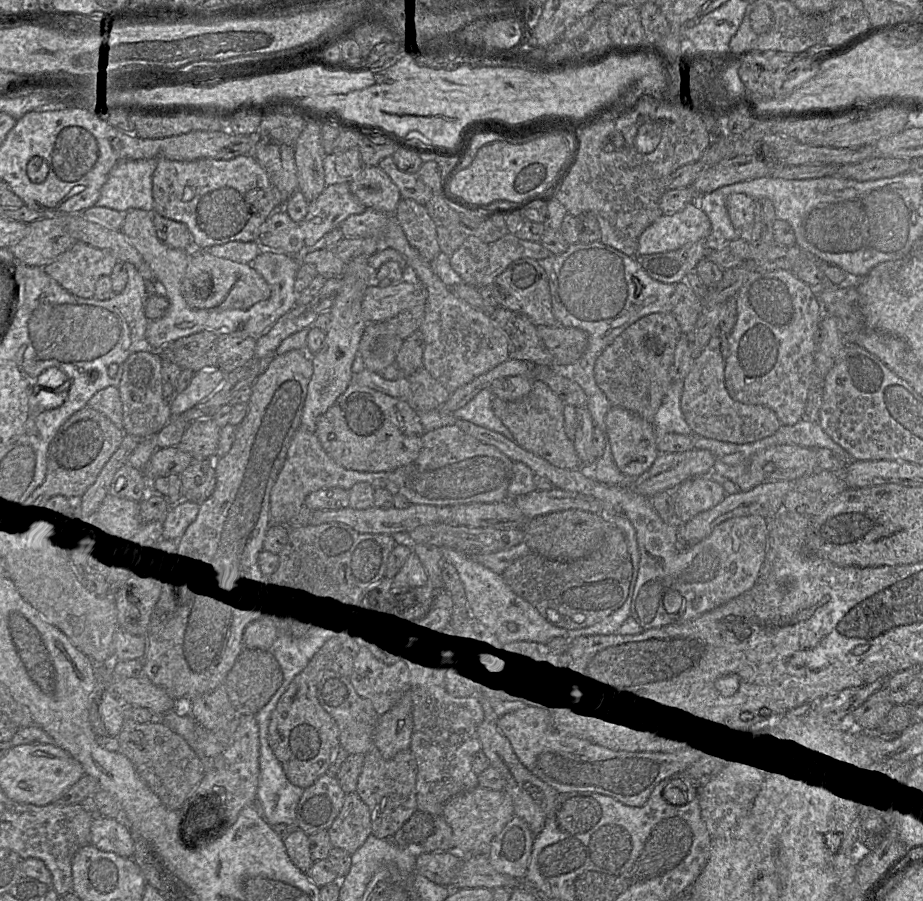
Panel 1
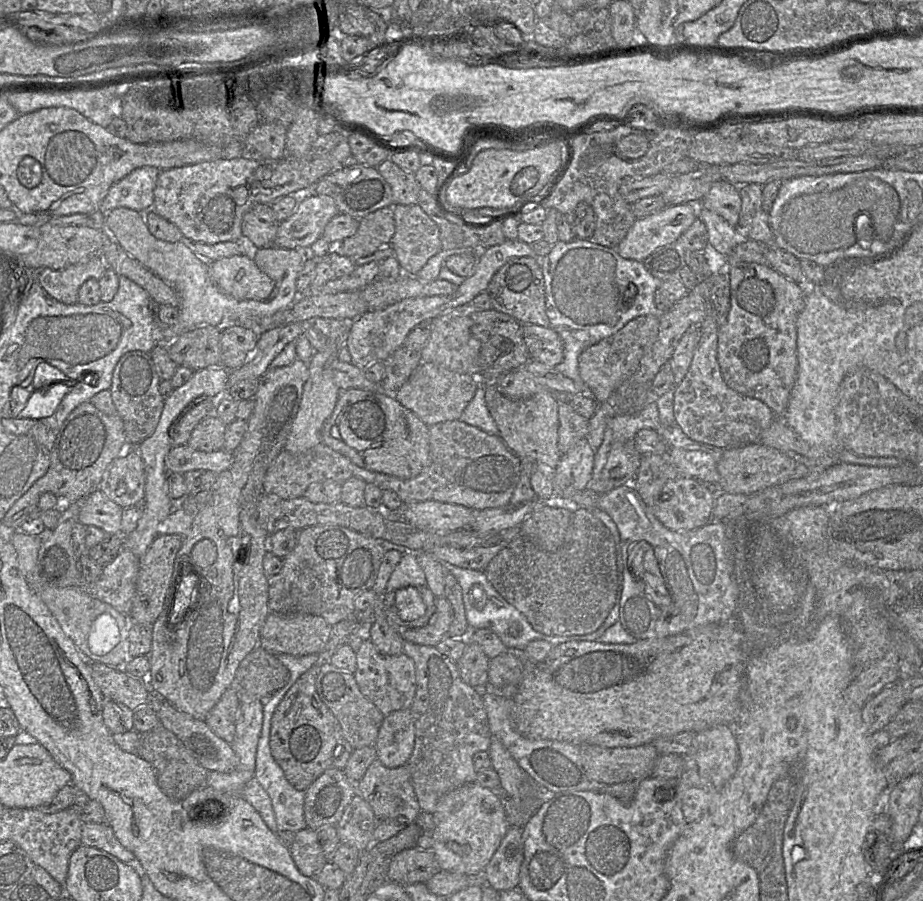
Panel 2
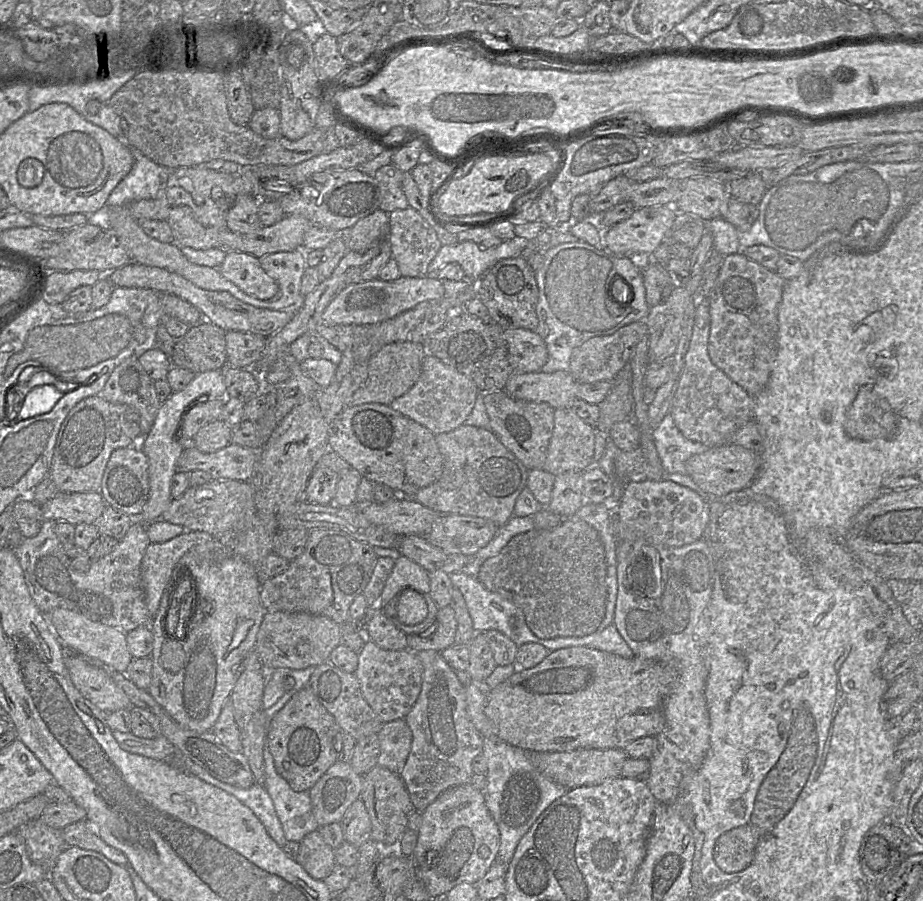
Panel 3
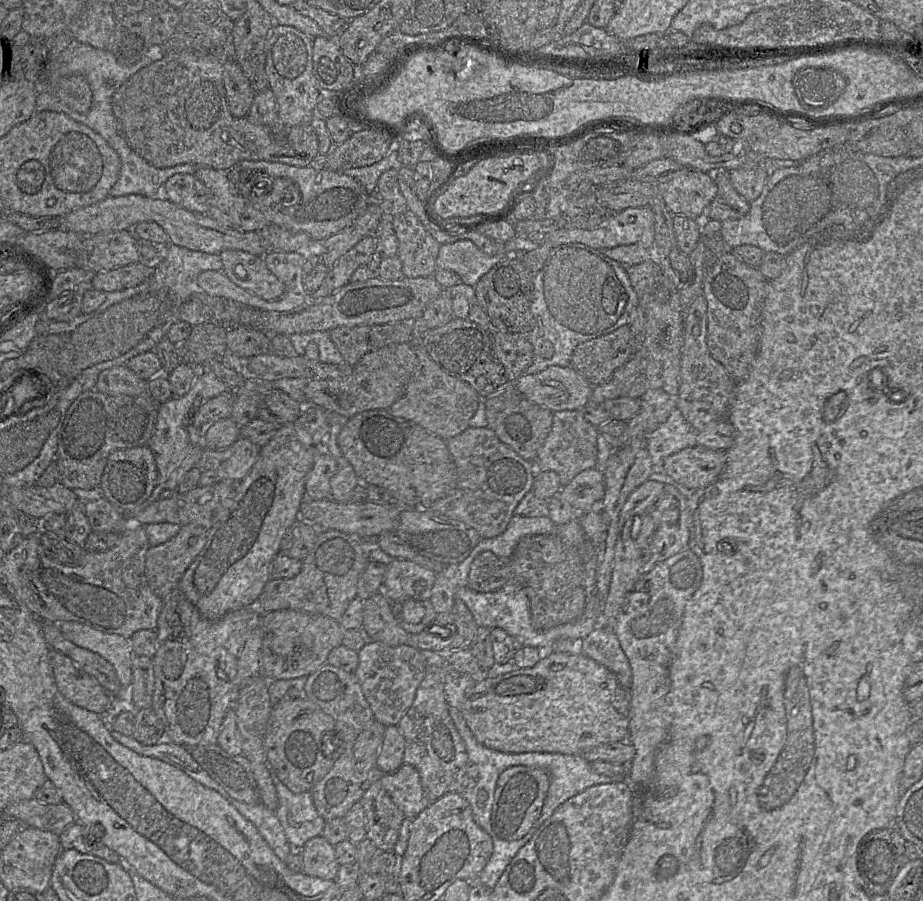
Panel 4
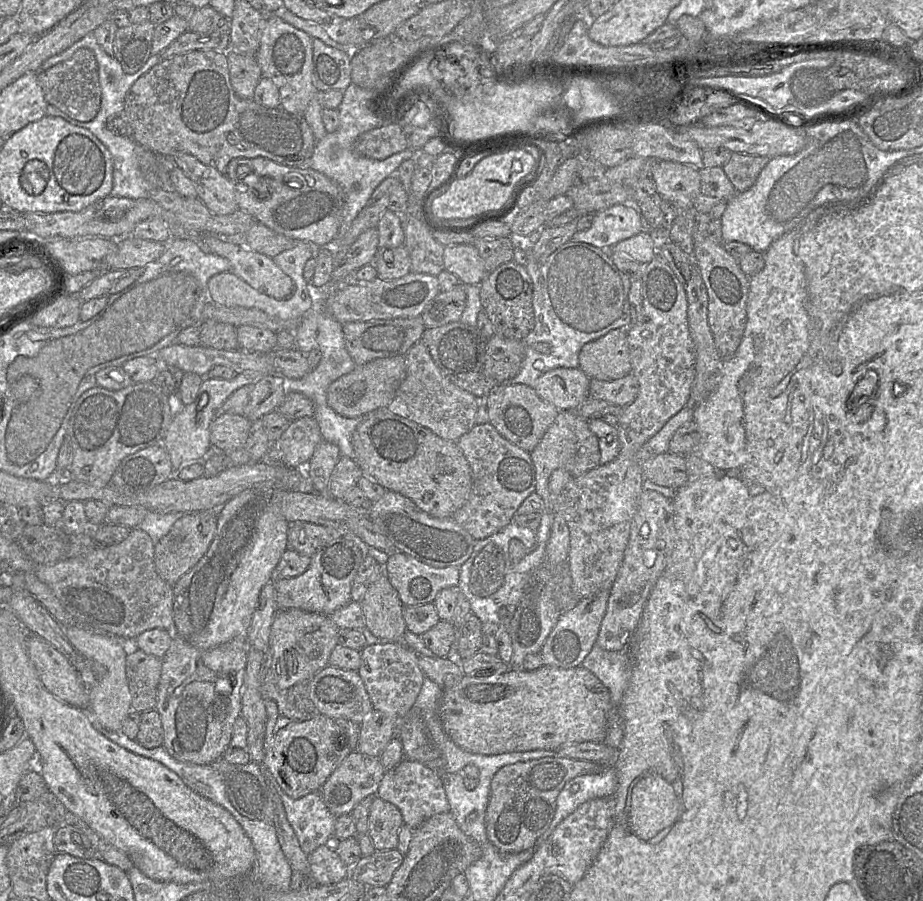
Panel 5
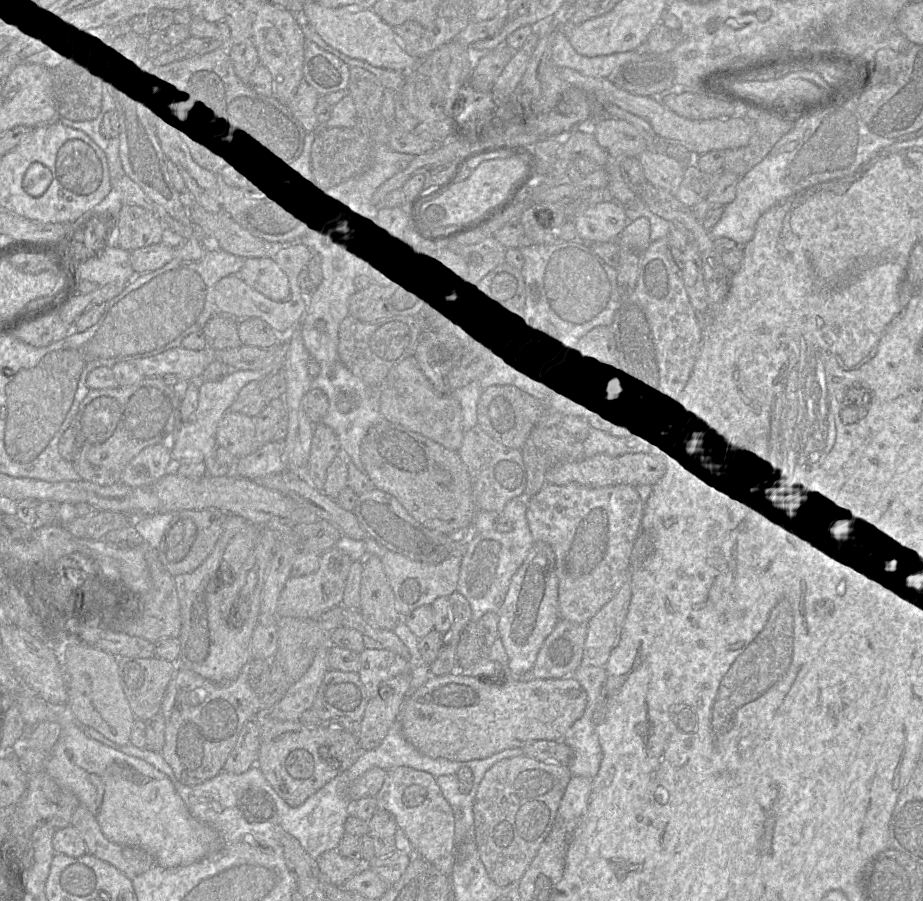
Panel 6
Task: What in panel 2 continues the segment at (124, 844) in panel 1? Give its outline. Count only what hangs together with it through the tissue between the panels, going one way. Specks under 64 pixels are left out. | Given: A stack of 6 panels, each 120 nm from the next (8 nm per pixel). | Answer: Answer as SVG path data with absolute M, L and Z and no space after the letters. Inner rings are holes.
M83 823L81 844L108 852L126 864L136 865L133 853L119 842L108 824Z

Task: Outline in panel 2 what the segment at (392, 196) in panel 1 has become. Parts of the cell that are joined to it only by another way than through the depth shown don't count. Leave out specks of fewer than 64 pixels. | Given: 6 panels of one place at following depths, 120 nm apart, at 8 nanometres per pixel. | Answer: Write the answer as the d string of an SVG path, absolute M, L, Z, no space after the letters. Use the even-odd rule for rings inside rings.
M363 164L336 168L320 179L309 193L332 197L340 214L346 214L359 220L379 209L393 207L392 191L389 184L376 167Z

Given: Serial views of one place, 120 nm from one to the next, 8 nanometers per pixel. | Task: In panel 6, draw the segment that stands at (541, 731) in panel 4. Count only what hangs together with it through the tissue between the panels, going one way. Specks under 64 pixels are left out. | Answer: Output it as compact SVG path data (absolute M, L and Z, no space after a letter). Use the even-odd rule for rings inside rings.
M458 672L431 676L404 701L399 722L406 740L421 754L465 762L484 759L510 748L523 748L537 740L564 741L572 725L583 716L586 706L587 692L574 677L529 681L513 678L494 682Z

